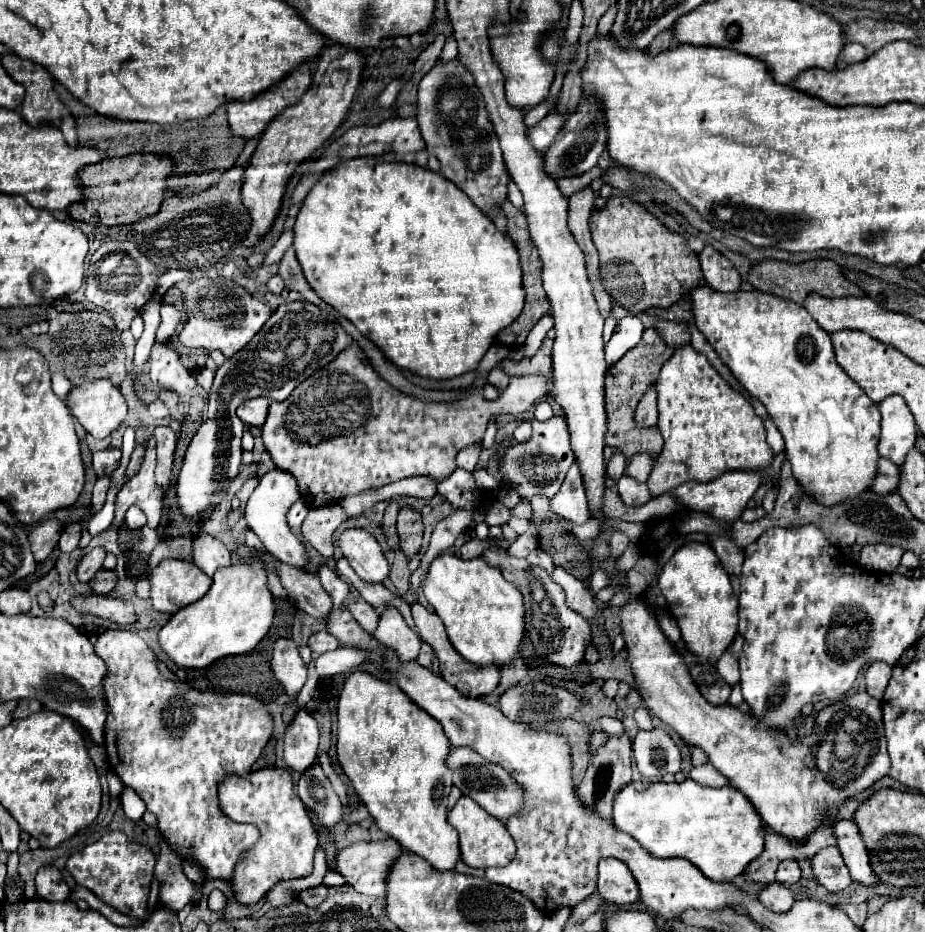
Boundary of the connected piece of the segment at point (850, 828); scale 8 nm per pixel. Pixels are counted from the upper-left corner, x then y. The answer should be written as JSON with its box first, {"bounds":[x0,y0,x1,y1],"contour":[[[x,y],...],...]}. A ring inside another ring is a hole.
{"bounds":[831,820,877,884],"contour":[[[831,820],[831,830],[837,840],[837,848],[843,854],[843,862],[851,872],[851,878],[861,884],[877,884],[877,876],[871,872],[867,848],[859,838],[859,830],[851,820]]]}

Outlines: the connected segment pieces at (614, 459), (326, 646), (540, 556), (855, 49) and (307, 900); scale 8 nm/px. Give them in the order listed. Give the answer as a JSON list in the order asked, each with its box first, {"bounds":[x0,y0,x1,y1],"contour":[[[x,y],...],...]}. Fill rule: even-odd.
[{"bounds":[607,450,625,480],"contour":[[[615,450],[615,454],[607,460],[607,474],[617,480],[623,476],[623,470],[625,470],[625,458],[623,458],[623,452],[621,450]]]},{"bounds":[307,630,339,654],"contour":[[[321,630],[321,632],[311,634],[311,638],[309,638],[309,644],[307,644],[307,646],[311,648],[311,652],[313,652],[313,654],[323,654],[323,652],[329,652],[329,650],[339,648],[339,642],[337,642],[337,638],[335,638],[335,636],[331,636],[329,632]]]},{"bounds":[527,548,553,572],"contour":[[[541,548],[533,550],[533,552],[527,556],[527,562],[529,562],[529,564],[535,564],[535,566],[541,566],[541,568],[545,568],[547,572],[553,572],[553,560],[551,560],[551,556],[549,556],[545,550],[541,550]]]},{"bounds":[837,44,867,68],"contour":[[[847,44],[843,48],[839,60],[837,60],[837,68],[847,68],[847,66],[851,66],[855,62],[865,60],[865,58],[867,58],[867,52],[863,50],[863,46],[859,46],[859,44]]]},{"bounds":[297,884,327,908],"contour":[[[323,884],[313,886],[313,888],[307,888],[307,890],[301,890],[301,892],[297,894],[297,898],[299,898],[303,904],[311,906],[311,908],[317,908],[317,906],[325,900],[325,896],[327,896],[327,886],[323,886]]]}]

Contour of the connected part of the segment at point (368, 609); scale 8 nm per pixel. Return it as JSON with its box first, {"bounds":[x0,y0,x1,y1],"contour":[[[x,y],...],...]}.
{"bounds":[347,596,379,632],"contour":[[[359,596],[359,598],[353,598],[353,600],[349,602],[347,610],[349,610],[349,612],[353,614],[353,618],[361,624],[361,628],[365,628],[367,632],[375,632],[375,626],[377,626],[377,622],[379,622],[379,614],[377,614],[377,610],[375,610],[371,604],[367,604],[361,596]]]}

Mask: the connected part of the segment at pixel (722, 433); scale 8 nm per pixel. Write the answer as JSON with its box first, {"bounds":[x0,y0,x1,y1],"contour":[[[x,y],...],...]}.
{"bounds":[647,346,771,496],"contour":[[[691,346],[677,348],[677,352],[663,364],[661,374],[655,382],[657,404],[659,404],[659,430],[665,438],[663,452],[657,456],[657,464],[647,480],[651,496],[661,496],[677,486],[697,480],[709,482],[727,470],[767,470],[771,464],[771,448],[765,442],[763,420],[755,414],[753,406],[737,394],[727,382],[711,368],[707,358],[695,352]]]}

